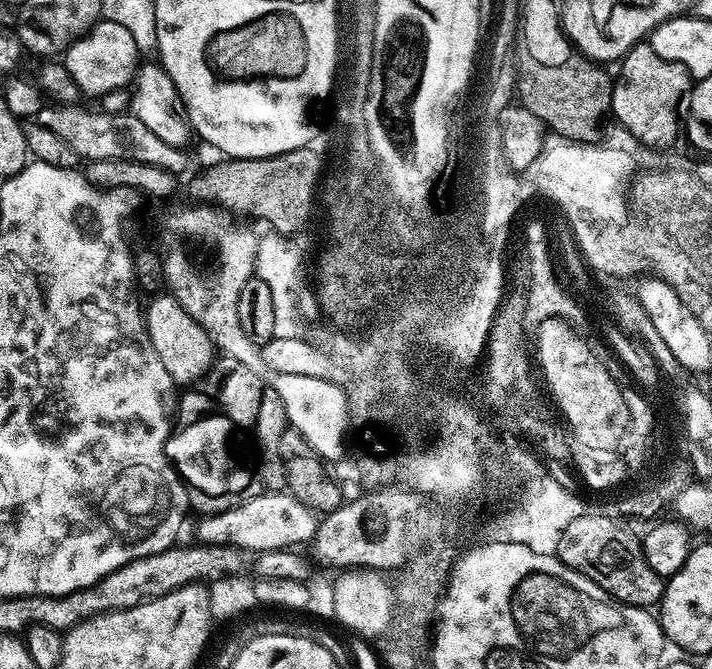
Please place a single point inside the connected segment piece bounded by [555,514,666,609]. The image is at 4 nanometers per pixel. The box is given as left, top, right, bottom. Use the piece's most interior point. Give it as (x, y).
(599, 547)

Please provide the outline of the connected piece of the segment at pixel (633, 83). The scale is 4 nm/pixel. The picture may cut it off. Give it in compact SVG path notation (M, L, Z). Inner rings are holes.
M641 42L634 45L623 59L619 61L620 73L615 73L612 85L611 115L633 136L633 141L643 147L653 150L671 149L671 144L682 136L682 105L686 100L686 93L691 89L694 81L691 74L678 62L666 62L666 58L654 54L651 43Z

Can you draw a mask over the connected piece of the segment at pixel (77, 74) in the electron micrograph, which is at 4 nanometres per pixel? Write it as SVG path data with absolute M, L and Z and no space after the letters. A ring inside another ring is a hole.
M101 19L80 40L75 40L63 53L62 62L70 70L77 87L85 97L99 98L110 90L128 88L138 71L138 49L130 30L118 26L118 22Z

